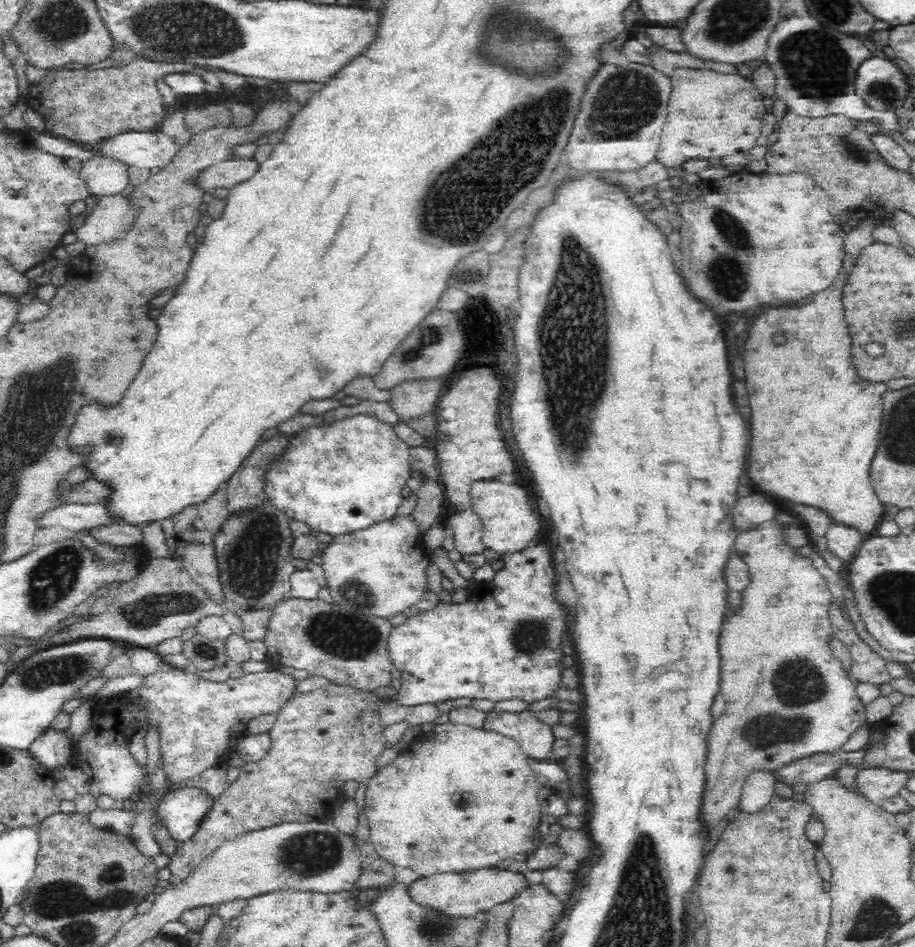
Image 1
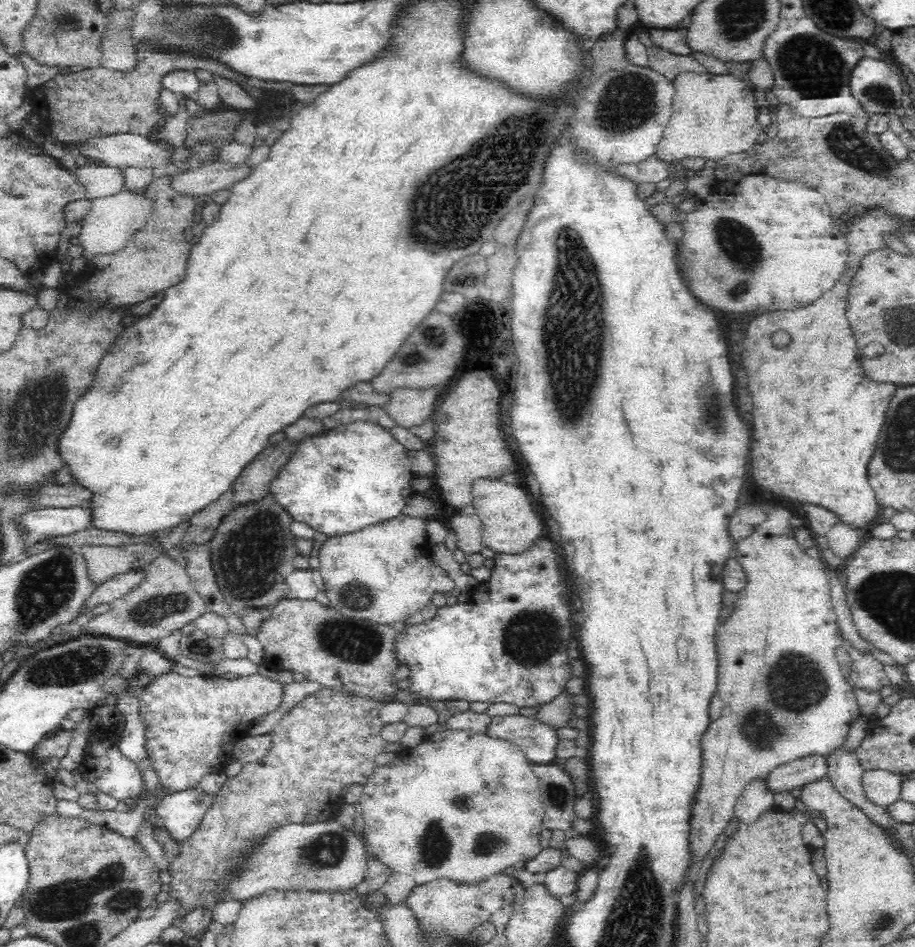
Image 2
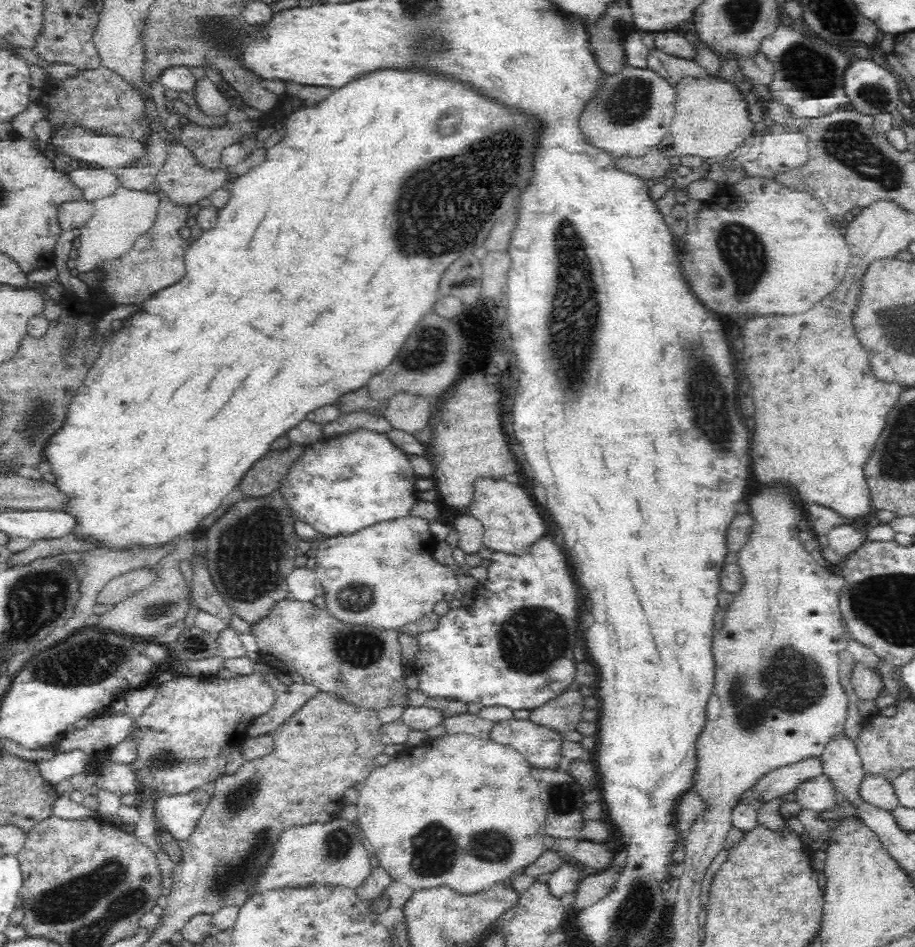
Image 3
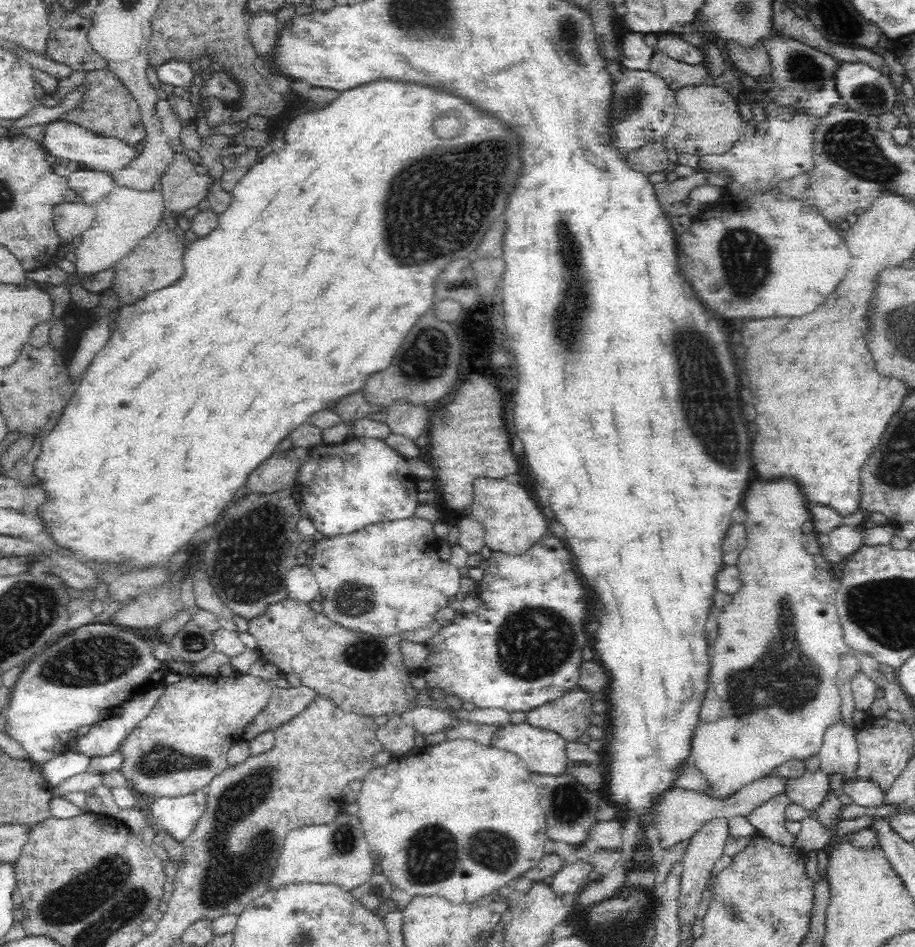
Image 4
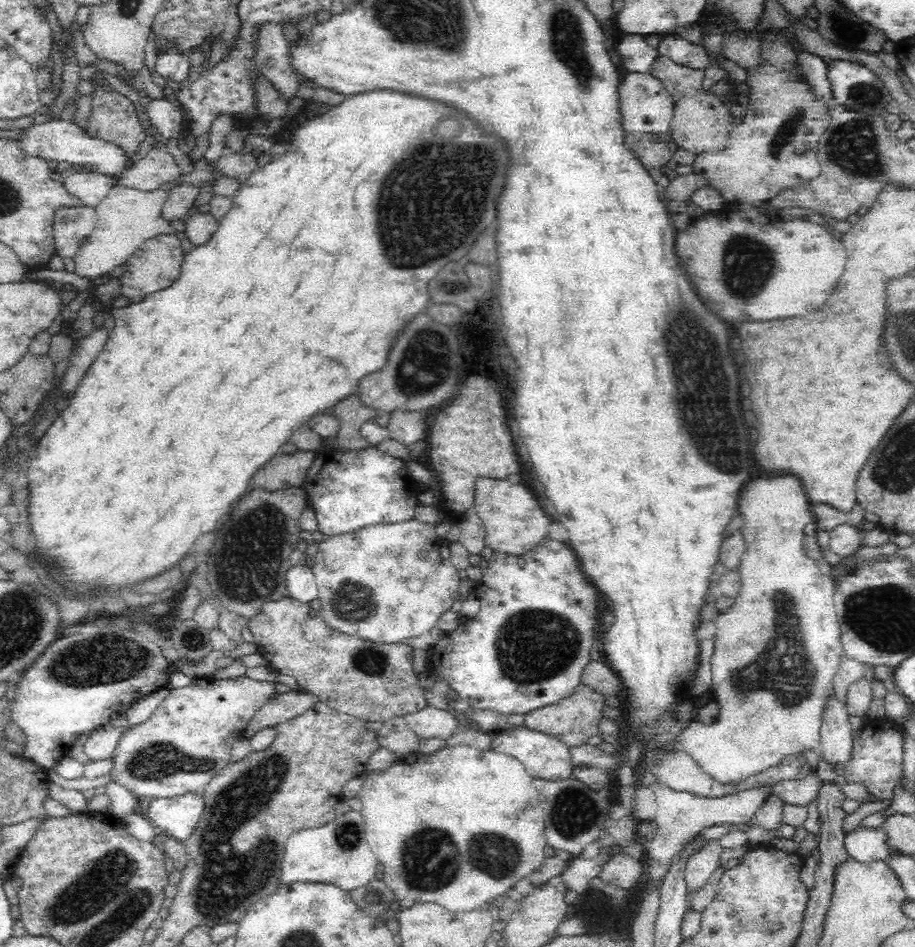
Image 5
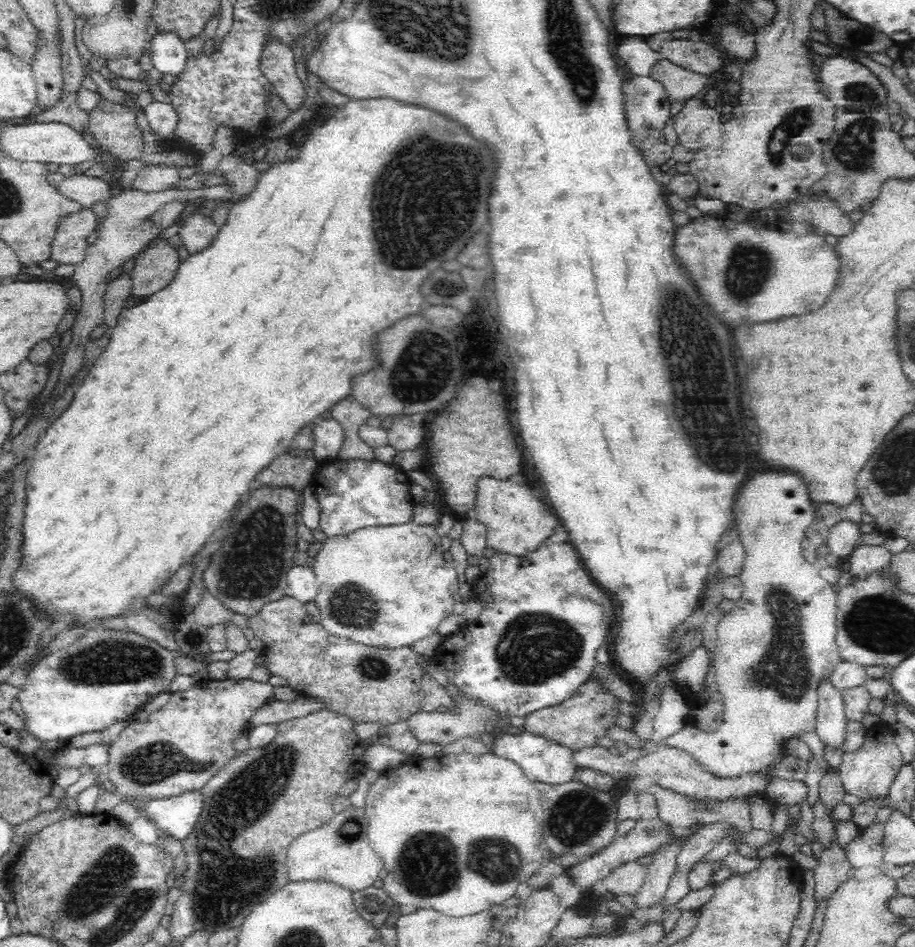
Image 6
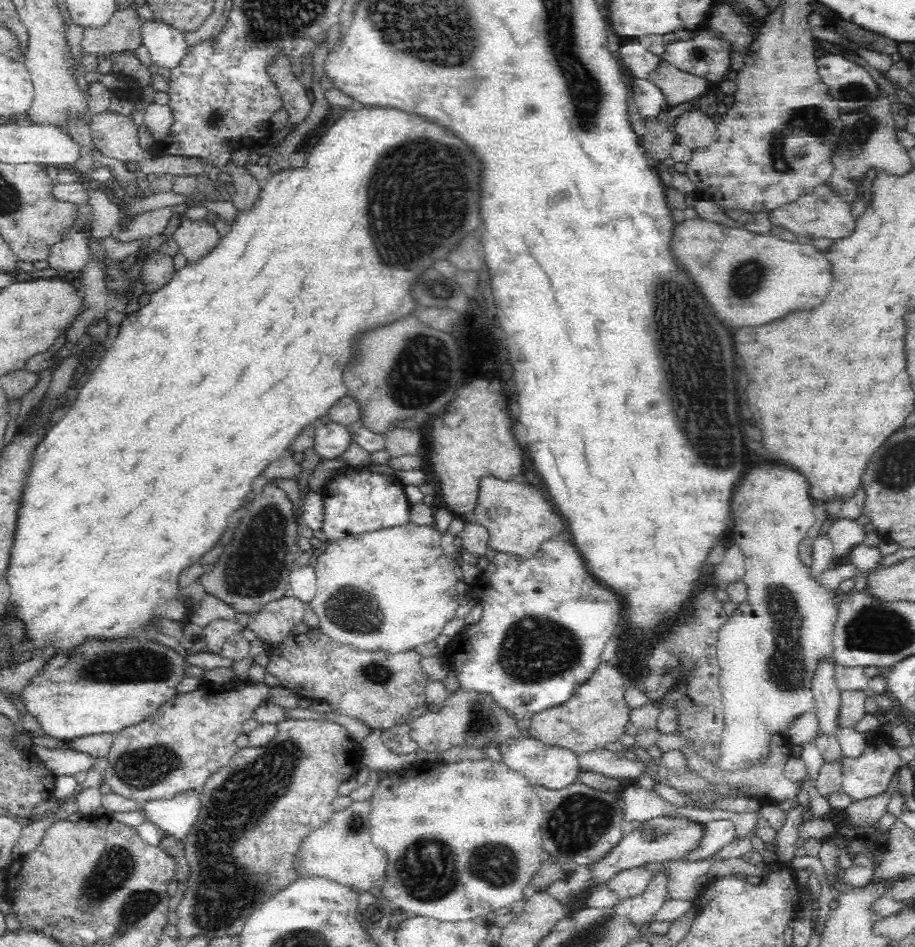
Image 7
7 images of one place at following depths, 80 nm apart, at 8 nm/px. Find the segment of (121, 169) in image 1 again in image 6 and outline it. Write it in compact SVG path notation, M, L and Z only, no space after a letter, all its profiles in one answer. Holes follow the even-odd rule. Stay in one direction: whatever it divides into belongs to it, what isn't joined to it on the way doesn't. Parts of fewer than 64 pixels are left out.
M71 174L59 184L58 188L64 196L79 202L83 208L91 208L100 204L113 193L106 178L100 176L86 176L84 174Z

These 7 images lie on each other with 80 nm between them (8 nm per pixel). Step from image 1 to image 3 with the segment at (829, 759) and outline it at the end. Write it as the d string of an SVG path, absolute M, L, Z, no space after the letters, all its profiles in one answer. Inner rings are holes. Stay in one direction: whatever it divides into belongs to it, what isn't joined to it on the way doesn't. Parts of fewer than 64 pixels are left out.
M820 757L803 758L801 761L781 766L780 768L767 772L752 788L748 788L740 801L749 801L756 797L762 797L764 802L792 792L816 776L823 774L822 759Z

